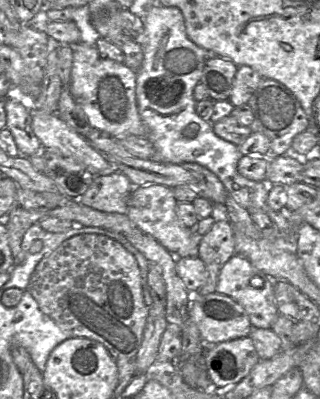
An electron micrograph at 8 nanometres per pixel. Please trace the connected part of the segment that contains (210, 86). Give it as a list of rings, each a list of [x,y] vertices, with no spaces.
[[[211,55],[204,66],[200,83],[213,101],[229,100],[238,66],[228,58]]]

